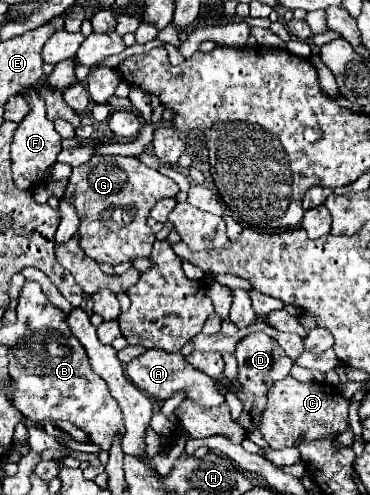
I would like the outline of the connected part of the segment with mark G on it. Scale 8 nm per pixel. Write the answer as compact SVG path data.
M101 155L87 161L83 167L75 167L69 179L69 185L65 189L65 199L77 207L77 215L81 219L79 235L81 235L81 247L83 251L95 259L97 263L109 263L119 265L125 261L133 261L137 257L149 257L151 247L155 243L155 235L151 227L147 225L149 211L155 207L159 199L175 197L179 193L179 187L169 177L161 175L155 169L145 167L135 157L119 157L119 155Z

